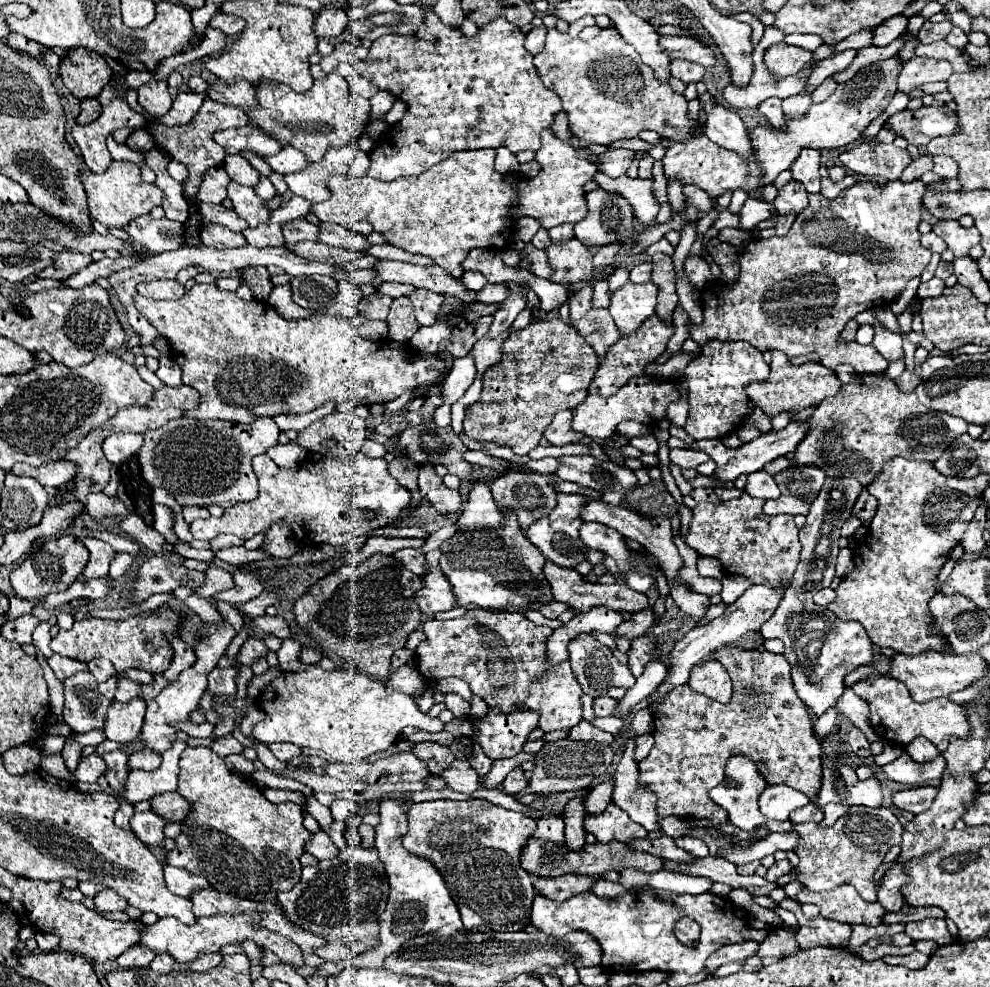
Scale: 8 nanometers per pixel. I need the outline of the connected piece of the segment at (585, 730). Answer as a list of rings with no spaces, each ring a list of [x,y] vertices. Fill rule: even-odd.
[[[582,720],[580,724],[576,724],[576,726],[570,730],[570,738],[574,738],[574,740],[596,740],[596,742],[604,742],[604,744],[612,744],[612,742],[614,742],[614,736],[612,736],[612,734],[594,728],[594,726],[592,726],[590,722],[586,722],[586,720]]]

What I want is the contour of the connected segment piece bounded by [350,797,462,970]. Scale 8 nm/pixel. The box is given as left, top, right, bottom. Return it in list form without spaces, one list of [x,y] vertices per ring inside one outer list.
[[[381,797],[379,799],[380,824],[376,826],[376,848],[380,860],[386,866],[390,896],[386,910],[380,914],[380,944],[350,960],[350,964],[360,968],[376,968],[376,970],[382,968],[384,958],[396,952],[406,940],[414,938],[416,934],[432,932],[444,924],[454,924],[458,930],[462,928],[458,908],[450,898],[450,892],[436,866],[430,860],[416,856],[402,846],[402,836],[408,831],[407,815],[402,803],[400,799]]]

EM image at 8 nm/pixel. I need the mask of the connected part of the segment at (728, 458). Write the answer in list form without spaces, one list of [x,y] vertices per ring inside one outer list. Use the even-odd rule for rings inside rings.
[[[792,420],[784,430],[778,430],[778,432],[768,432],[768,434],[762,434],[760,438],[756,438],[756,440],[752,440],[752,442],[748,442],[748,444],[744,444],[744,446],[740,446],[740,448],[726,448],[724,444],[722,444],[722,440],[696,440],[696,442],[692,442],[692,444],[687,444],[679,438],[671,436],[667,445],[670,449],[674,448],[684,448],[702,452],[706,452],[714,462],[716,462],[716,474],[714,474],[714,478],[718,478],[718,480],[722,480],[722,482],[726,482],[726,480],[736,480],[740,474],[750,474],[750,472],[758,472],[758,470],[762,470],[768,462],[772,462],[772,460],[776,460],[776,458],[782,458],[782,456],[786,456],[788,452],[794,452],[796,450],[796,446],[804,440],[804,436],[808,434],[808,422],[798,422],[798,420]]]

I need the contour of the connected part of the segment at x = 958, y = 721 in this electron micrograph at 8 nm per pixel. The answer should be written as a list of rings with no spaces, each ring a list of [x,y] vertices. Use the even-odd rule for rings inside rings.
[[[868,676],[862,682],[856,682],[852,690],[862,696],[870,704],[870,722],[874,730],[880,734],[880,738],[896,744],[908,744],[916,736],[928,738],[940,752],[946,750],[948,738],[954,734],[958,738],[966,738],[970,728],[968,728],[968,718],[966,710],[960,704],[952,704],[946,698],[934,698],[926,704],[912,702],[908,688],[902,682],[896,682],[894,678],[888,676]]]

